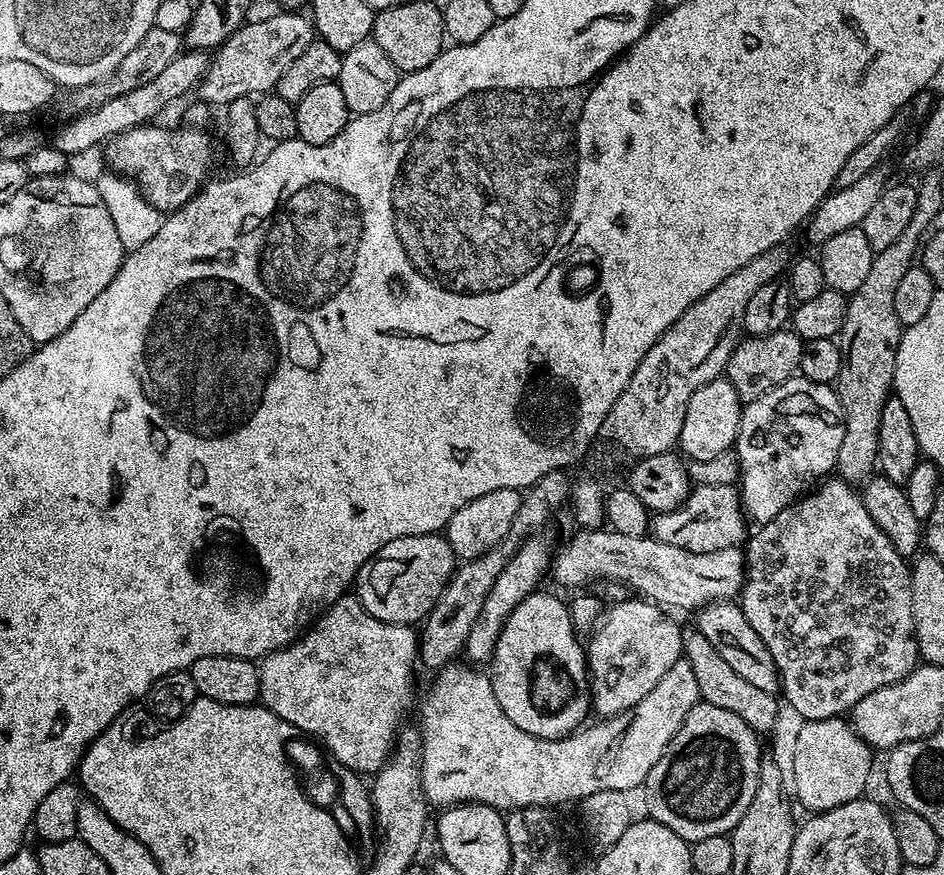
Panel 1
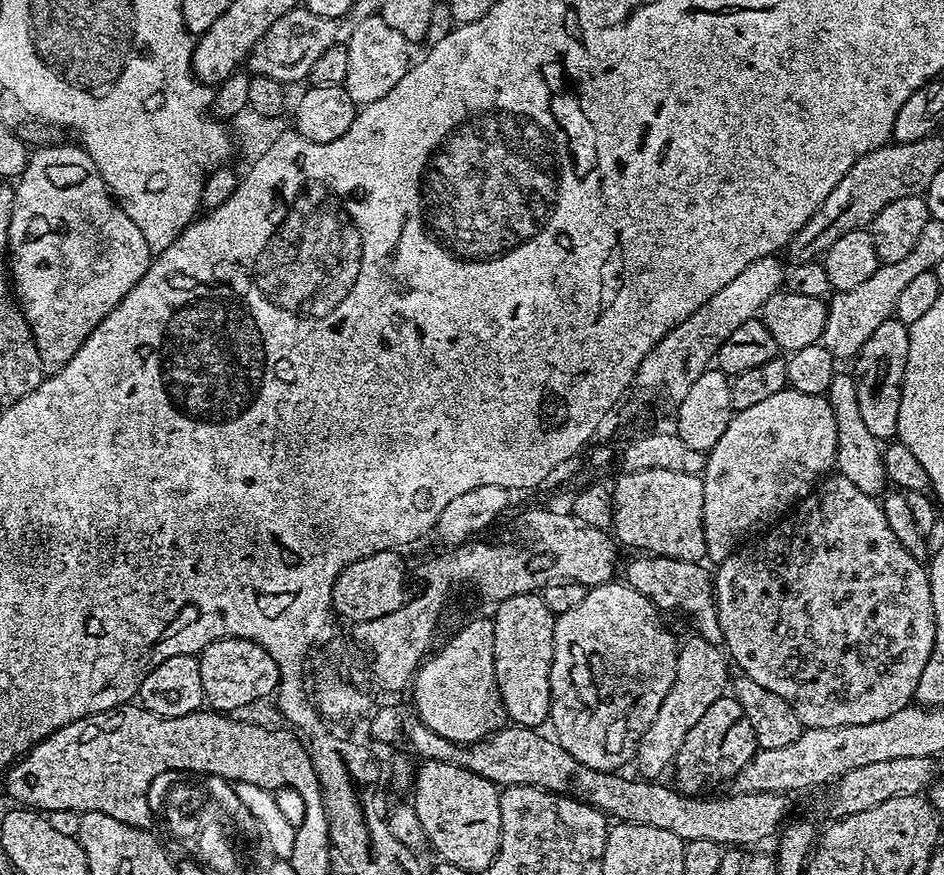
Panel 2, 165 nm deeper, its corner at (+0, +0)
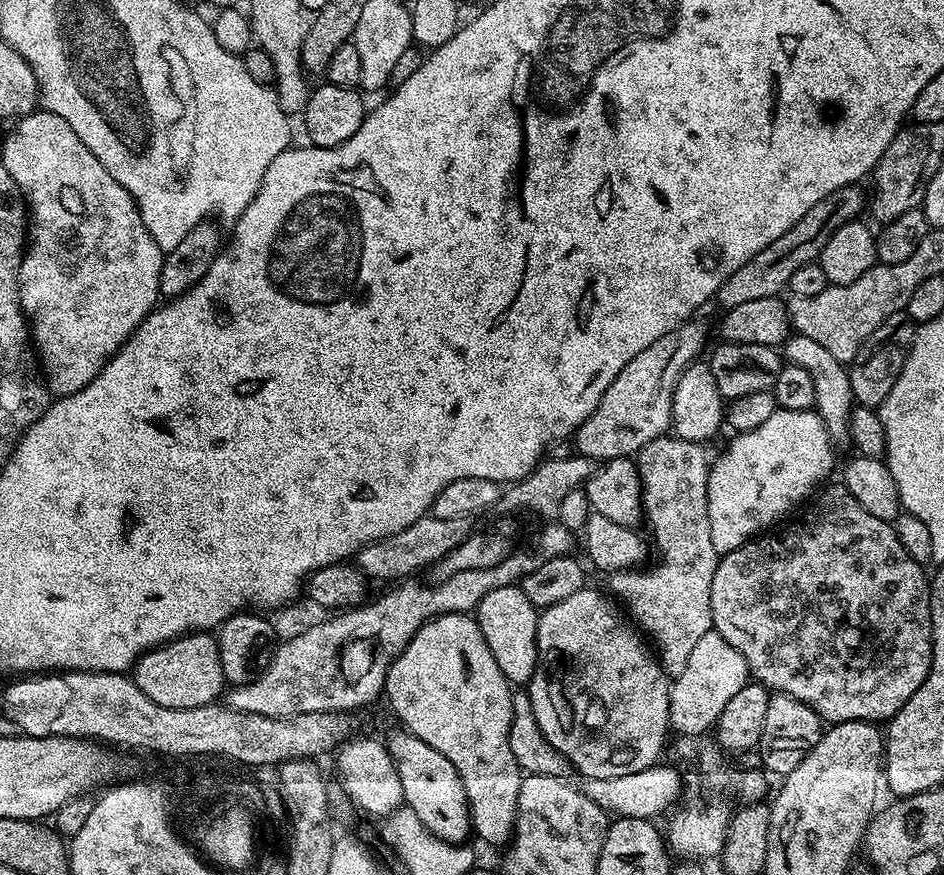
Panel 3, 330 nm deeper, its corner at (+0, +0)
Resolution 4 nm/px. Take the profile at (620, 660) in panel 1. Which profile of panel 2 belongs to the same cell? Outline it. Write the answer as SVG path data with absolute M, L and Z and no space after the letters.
M609 582L607 584L599 584L597 588L588 589L586 598L582 598L582 602L575 610L566 610L566 614L556 617L554 638L552 639L554 642L554 654L552 655L552 665L550 666L550 698L552 699L550 725L552 724L553 728L551 731L554 733L555 739L559 740L560 745L575 760L590 766L594 770L616 772L623 769L620 768L623 764L628 764L631 760L633 763L640 747L640 741L643 740L648 727L654 722L654 718L658 714L658 710L662 706L670 686L674 682L678 640L672 637L671 630L660 621L660 616L662 617L661 609L652 604L650 598L638 594L638 590L634 590L630 585L623 582Z

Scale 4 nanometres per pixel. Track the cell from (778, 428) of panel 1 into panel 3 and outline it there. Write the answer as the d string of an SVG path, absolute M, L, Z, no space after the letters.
M777 408L758 430L731 438L728 449L717 460L715 457L708 469L710 539L718 554L741 548L747 540L783 521L787 512L796 503L807 501L832 472L834 445L814 410Z

